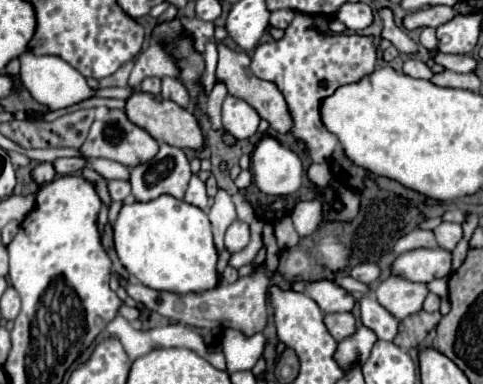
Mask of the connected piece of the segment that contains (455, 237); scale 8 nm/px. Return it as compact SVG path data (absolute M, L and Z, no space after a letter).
M441 223L433 229L435 235L449 235L449 245L457 245L463 239L463 229L459 223Z

